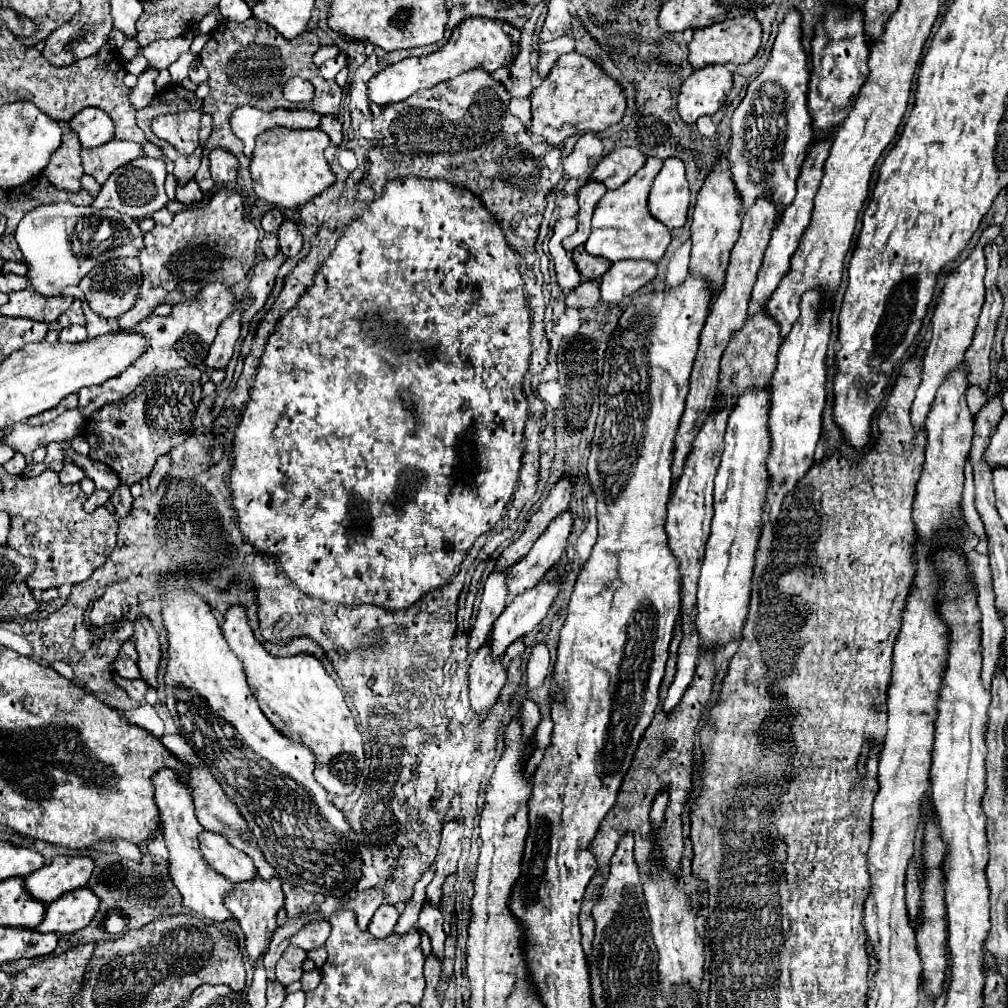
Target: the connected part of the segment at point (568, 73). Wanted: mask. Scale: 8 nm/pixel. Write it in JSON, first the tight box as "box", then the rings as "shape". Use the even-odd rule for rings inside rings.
{"box":[530,53,626,145],"shape":[[[580,53],[562,55],[540,87],[530,93],[532,127],[530,133],[542,135],[546,143],[560,145],[578,131],[604,131],[620,123],[626,111],[626,93],[596,61]]]}

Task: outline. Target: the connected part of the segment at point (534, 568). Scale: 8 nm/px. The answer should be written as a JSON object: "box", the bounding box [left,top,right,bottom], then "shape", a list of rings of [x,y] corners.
{"box":[508,511,574,597],"shape":[[[564,511],[564,515],[556,517],[548,529],[538,537],[534,547],[524,555],[516,565],[510,567],[508,571],[508,591],[510,597],[524,593],[526,589],[534,587],[544,575],[552,569],[552,565],[562,557],[566,545],[568,545],[568,535],[572,531],[574,515]]]}

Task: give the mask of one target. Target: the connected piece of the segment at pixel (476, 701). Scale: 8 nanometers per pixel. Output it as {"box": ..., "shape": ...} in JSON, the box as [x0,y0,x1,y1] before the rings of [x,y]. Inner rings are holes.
{"box":[470,643,508,713],"shape":[[[488,643],[480,647],[480,651],[472,657],[470,665],[470,705],[476,713],[490,711],[496,703],[504,683],[508,677],[508,667],[502,665],[500,659],[492,659],[492,651],[488,651]]]}

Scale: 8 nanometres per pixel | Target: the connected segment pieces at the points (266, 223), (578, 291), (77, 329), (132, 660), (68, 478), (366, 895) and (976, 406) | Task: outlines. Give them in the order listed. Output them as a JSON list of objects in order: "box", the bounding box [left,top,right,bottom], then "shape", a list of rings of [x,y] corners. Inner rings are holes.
[{"box":[262,209,284,231],"shape":[[[272,209],[272,211],[264,213],[264,217],[262,217],[262,229],[264,231],[278,231],[282,221],[284,221],[282,213],[278,209]]]},{"box":[566,281,600,307],"shape":[[[582,281],[576,289],[572,289],[566,297],[566,305],[568,307],[596,307],[596,303],[600,301],[600,283],[588,283]]]},{"box":[60,325,88,343],"shape":[[[70,325],[70,327],[64,327],[64,329],[60,331],[60,341],[78,343],[78,341],[84,341],[84,339],[88,339],[84,325]]]},{"box":[114,639,140,679],"shape":[[[132,639],[124,641],[122,647],[120,647],[120,651],[118,651],[118,657],[116,657],[116,661],[114,661],[114,669],[116,669],[116,673],[122,675],[122,677],[128,677],[128,679],[136,679],[136,677],[140,677],[136,659],[138,659],[138,655],[136,655],[136,649],[134,649]]]},{"box":[58,459,86,485],"shape":[[[64,459],[64,467],[62,467],[62,471],[58,473],[60,483],[64,483],[64,485],[68,485],[68,483],[80,483],[86,475],[84,475],[84,471],[80,469],[80,467],[76,467],[70,459]]]},{"box":[352,887,384,931],"shape":[[[372,887],[372,889],[362,889],[356,893],[356,899],[352,899],[352,909],[356,911],[356,919],[358,919],[358,927],[362,931],[366,931],[374,911],[384,903],[384,893],[380,887]]]},{"box":[966,387,986,415],"shape":[[[968,387],[966,403],[968,403],[968,409],[972,411],[972,415],[976,415],[982,409],[982,405],[986,403],[986,393],[980,387]]]}]

